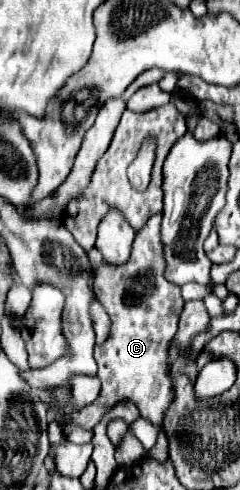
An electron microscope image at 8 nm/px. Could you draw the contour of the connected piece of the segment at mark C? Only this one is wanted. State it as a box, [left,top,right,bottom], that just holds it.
[49,214,185,430]

